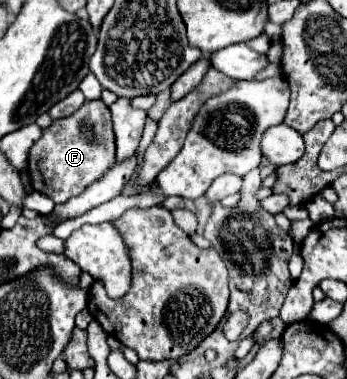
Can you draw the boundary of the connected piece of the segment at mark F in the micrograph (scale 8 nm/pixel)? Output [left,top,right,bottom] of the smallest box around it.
[29,100,115,204]

